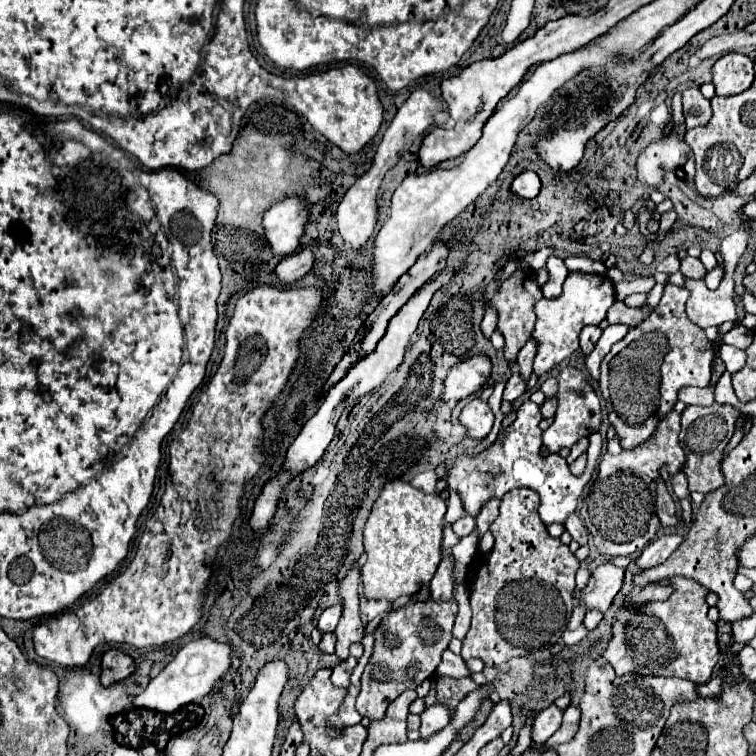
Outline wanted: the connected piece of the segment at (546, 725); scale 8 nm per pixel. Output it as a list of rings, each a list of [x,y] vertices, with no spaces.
[[[552,703],[544,711],[540,711],[532,721],[532,741],[536,745],[544,745],[550,735],[560,727],[562,723],[562,711]]]

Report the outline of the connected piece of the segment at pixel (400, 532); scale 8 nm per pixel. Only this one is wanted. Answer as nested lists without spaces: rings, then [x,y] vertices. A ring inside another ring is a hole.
[[[406,481],[386,483],[376,499],[364,527],[366,565],[362,583],[366,599],[396,601],[402,595],[414,595],[434,577],[442,557],[442,523],[446,501],[438,493],[424,493]]]

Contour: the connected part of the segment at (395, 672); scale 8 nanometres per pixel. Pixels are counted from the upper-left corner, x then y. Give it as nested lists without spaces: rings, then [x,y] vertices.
[[[408,601],[404,607],[396,607],[382,619],[374,631],[376,645],[370,663],[362,673],[362,691],[356,699],[356,709],[370,721],[384,719],[386,707],[406,689],[416,689],[424,679],[432,677],[442,651],[452,639],[452,625],[456,617],[456,601]]]

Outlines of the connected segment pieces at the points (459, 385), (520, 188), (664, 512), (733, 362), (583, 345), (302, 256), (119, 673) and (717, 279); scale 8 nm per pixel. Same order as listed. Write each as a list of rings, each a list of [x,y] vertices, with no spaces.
[[[474,355],[462,363],[456,363],[444,381],[444,401],[464,399],[482,389],[490,379],[492,363],[486,355]]]
[[[524,171],[520,173],[514,183],[512,183],[512,191],[520,197],[526,197],[526,199],[532,199],[538,195],[540,191],[540,179],[534,171]]]
[[[658,479],[658,497],[656,497],[656,509],[658,509],[658,517],[662,521],[664,527],[674,529],[680,523],[680,515],[678,515],[678,507],[674,503],[674,499],[670,497],[666,485],[662,483],[662,479]]]
[[[720,345],[720,351],[718,351],[720,359],[724,361],[724,367],[728,373],[736,373],[744,367],[746,363],[746,353],[738,347],[732,347],[732,345]]]
[[[584,327],[582,329],[582,333],[580,333],[580,349],[582,349],[584,355],[588,355],[594,349],[600,335],[602,335],[600,327]]]
[[[302,247],[298,253],[284,257],[276,267],[276,277],[282,285],[292,285],[294,281],[302,279],[314,265],[314,251],[310,247]]]
[[[110,649],[104,653],[102,657],[102,675],[100,675],[100,681],[104,687],[116,683],[116,681],[122,681],[126,677],[130,677],[134,673],[136,665],[134,665],[134,659],[118,649]]]
[[[718,265],[716,269],[708,271],[704,278],[704,281],[708,289],[716,290],[722,281],[723,275],[724,275],[723,268],[720,267],[720,265]]]

